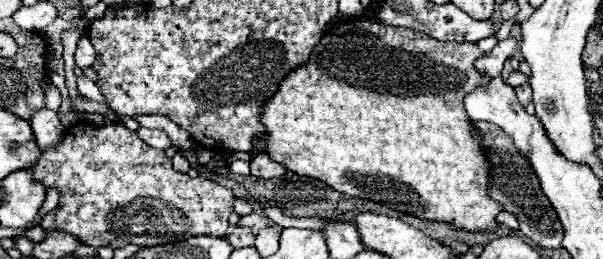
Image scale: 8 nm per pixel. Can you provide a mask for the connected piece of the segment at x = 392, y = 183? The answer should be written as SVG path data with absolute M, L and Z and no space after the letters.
M370 18L344 20L322 36L320 44L316 44L316 48L312 50L308 64L304 64L304 68L292 70L286 76L284 84L280 84L280 92L276 92L276 96L268 102L268 106L264 106L262 120L264 120L266 132L268 132L266 150L268 150L268 154L272 154L272 158L276 162L284 164L288 170L292 170L300 176L310 176L310 178L322 180L324 184L328 184L330 188L334 188L342 194L380 202L380 204L386 204L388 208L416 216L420 220L446 222L464 232L496 232L498 230L496 216L504 208L496 200L492 200L488 194L488 178L492 174L492 164L488 160L488 154L484 154L486 146L480 142L480 134L474 130L472 120L468 118L468 114L464 110L464 98L470 92L488 86L488 82L490 82L490 78L474 66L474 62L482 56L484 56L484 52L474 42L440 42L430 36L424 36L422 32L416 32L410 28L388 26L388 24L370 20Z

